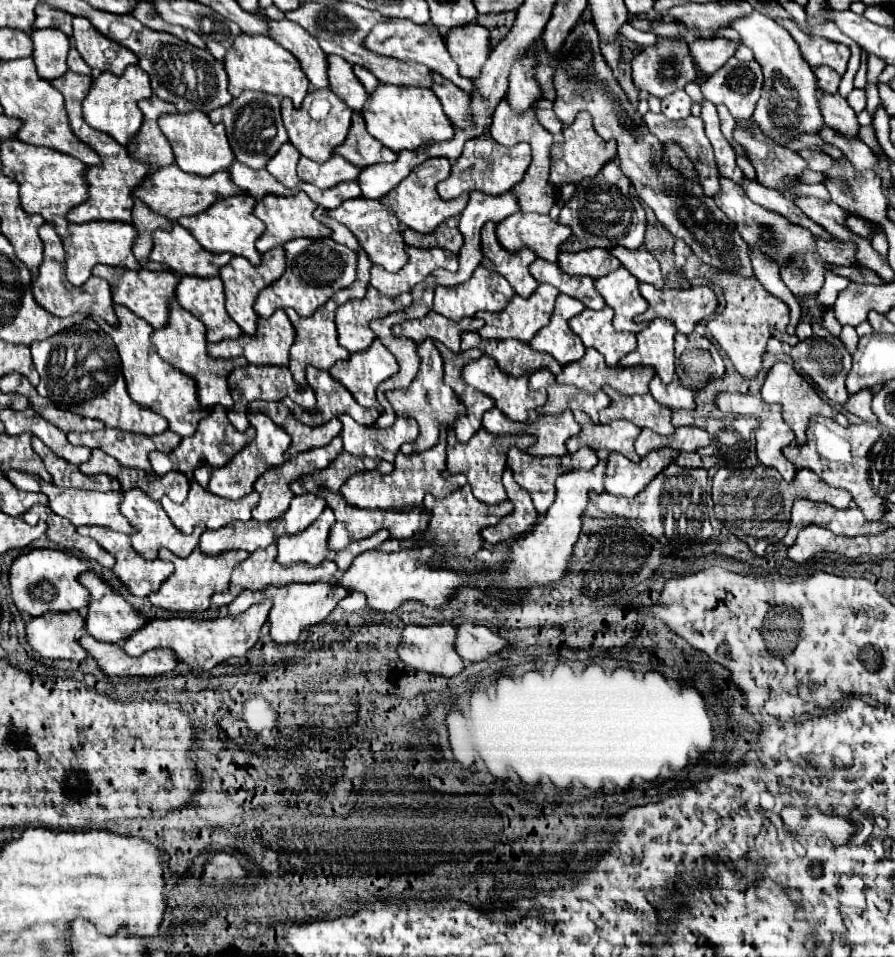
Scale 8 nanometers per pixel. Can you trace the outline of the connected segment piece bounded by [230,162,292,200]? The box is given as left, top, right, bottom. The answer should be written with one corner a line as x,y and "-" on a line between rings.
234,162
230,166
230,174
232,174
234,184
238,184
242,190
248,190
250,196
254,196
256,200
262,200
268,194
274,194
274,196
292,196
292,190
286,188
284,184
280,184
264,168
262,170
252,170
252,168
246,168
244,164

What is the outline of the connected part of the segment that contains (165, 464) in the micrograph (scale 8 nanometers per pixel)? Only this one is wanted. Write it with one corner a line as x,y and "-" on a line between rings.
150,452
150,464
152,464
154,474
158,474
158,476
162,476
170,470
176,470
176,458
168,456
164,452

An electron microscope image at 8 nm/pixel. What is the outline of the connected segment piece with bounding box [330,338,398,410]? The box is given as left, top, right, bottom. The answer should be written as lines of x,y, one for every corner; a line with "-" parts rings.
376,338
372,346
364,352
350,354
348,360
338,360
330,374
338,378
354,396
354,400
364,408
382,410
376,400
376,388
386,378
398,372
398,362
394,354

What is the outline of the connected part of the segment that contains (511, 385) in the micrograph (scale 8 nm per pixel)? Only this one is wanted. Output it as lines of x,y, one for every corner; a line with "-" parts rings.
480,356
464,366
462,378
476,390
494,398
498,410
510,420
528,422
528,412
534,406
528,390
528,376
512,380
512,376
498,372
498,366
490,356

